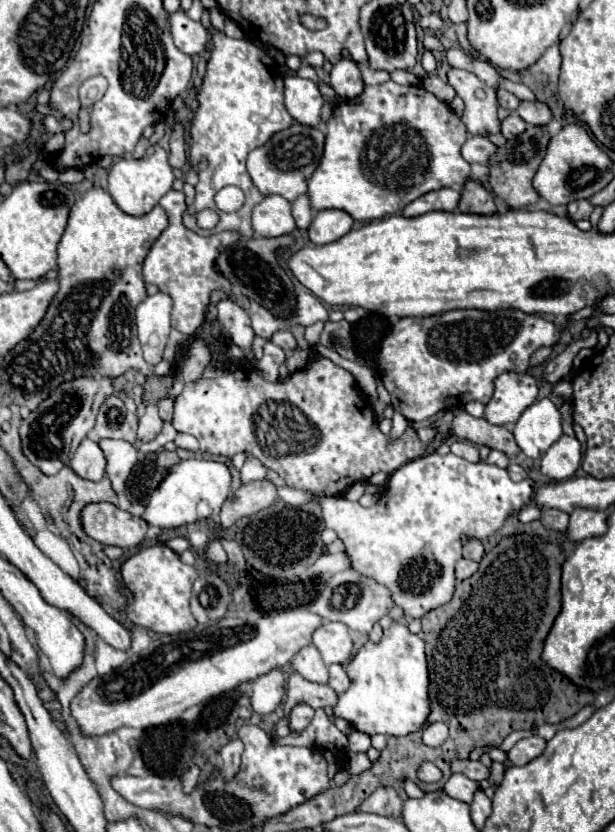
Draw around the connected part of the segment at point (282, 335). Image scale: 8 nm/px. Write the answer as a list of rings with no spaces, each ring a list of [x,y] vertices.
[[[280,328],[280,332],[274,332],[274,334],[270,336],[270,342],[276,344],[276,346],[280,346],[284,352],[296,348],[296,338],[294,338],[292,332],[286,330],[286,328]]]

